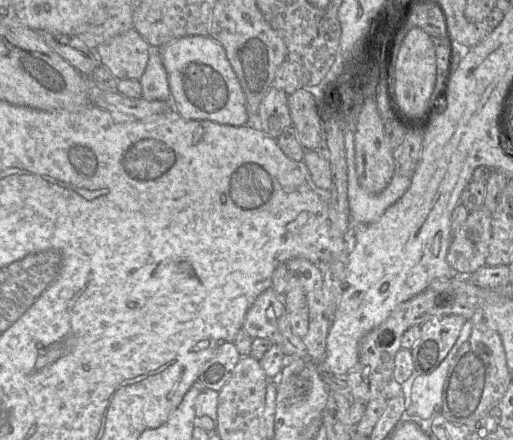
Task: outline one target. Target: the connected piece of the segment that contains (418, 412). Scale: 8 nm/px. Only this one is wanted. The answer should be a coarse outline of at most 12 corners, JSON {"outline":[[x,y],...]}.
{"outline":[[466,321],[455,344],[430,373],[414,380],[405,416],[427,424],[441,412],[449,366],[469,338]]}

